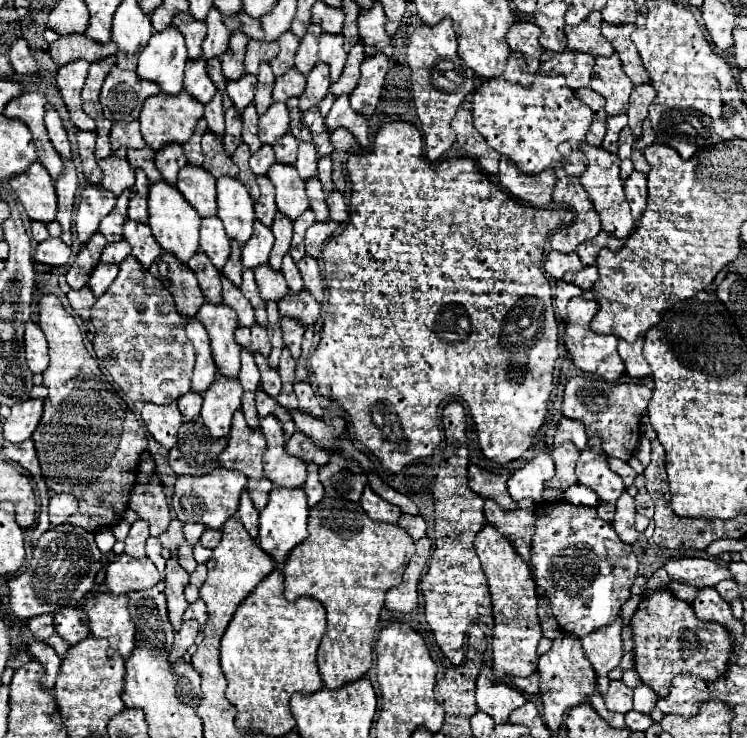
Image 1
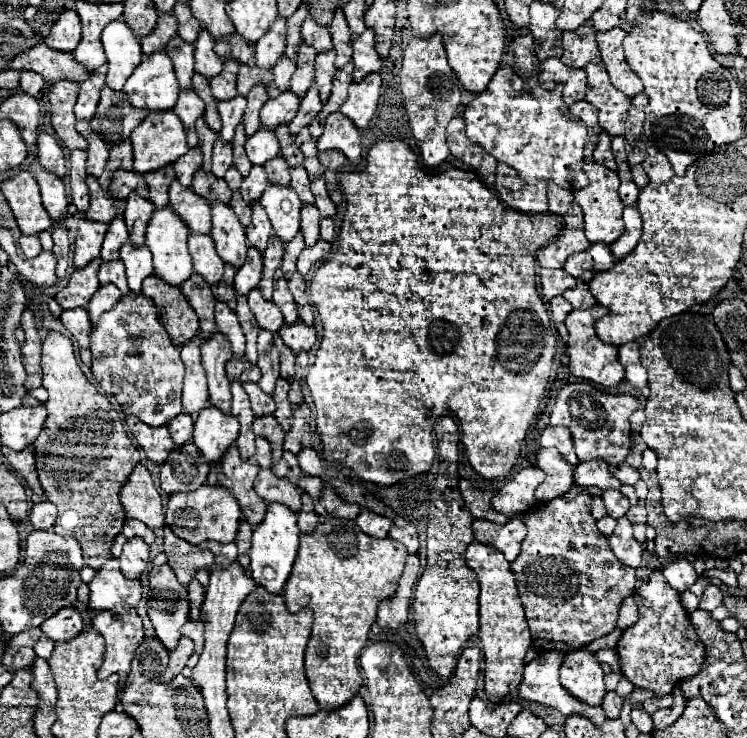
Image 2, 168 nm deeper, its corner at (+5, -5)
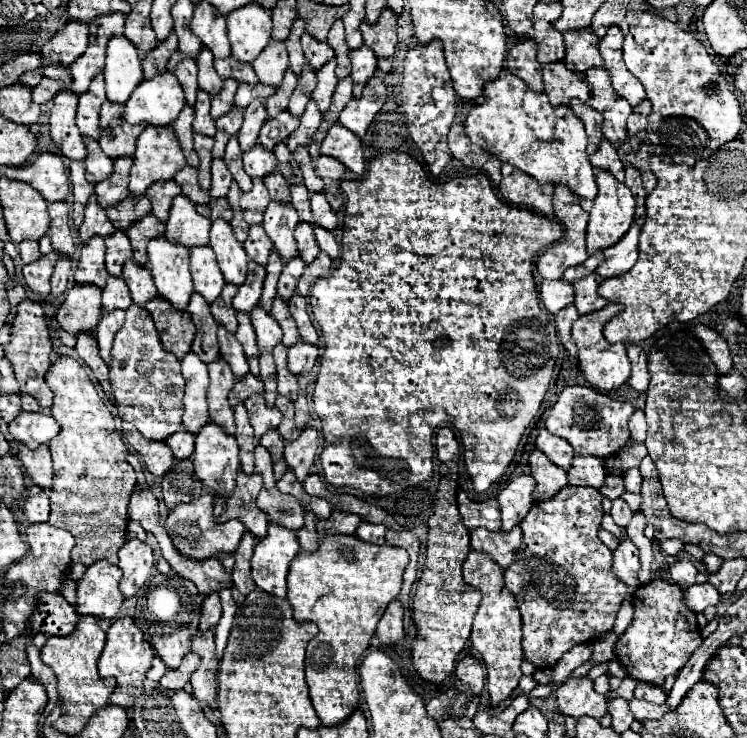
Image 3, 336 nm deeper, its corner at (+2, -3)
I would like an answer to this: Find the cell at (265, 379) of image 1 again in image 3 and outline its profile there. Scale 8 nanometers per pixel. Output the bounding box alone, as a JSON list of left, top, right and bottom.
[244,394,282,444]

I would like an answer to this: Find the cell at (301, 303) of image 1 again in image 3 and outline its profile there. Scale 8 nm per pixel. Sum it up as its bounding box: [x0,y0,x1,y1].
[288,340,318,376]

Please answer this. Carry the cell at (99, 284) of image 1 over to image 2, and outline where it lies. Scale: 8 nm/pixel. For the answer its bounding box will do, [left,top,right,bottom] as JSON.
[87,282,121,324]

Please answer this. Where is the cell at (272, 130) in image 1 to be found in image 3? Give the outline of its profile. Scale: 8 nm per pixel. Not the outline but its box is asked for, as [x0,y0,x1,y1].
[244,146,276,178]

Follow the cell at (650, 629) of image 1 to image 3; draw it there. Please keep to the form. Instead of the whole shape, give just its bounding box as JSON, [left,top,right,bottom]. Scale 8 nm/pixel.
[616,580,702,686]

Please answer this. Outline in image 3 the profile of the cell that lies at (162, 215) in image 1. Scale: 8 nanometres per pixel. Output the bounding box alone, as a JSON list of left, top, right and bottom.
[148,238,192,310]

